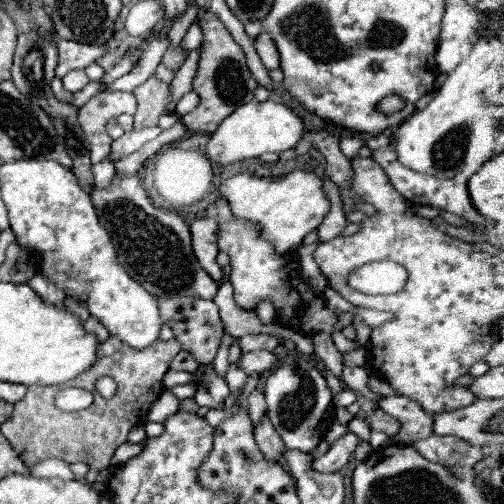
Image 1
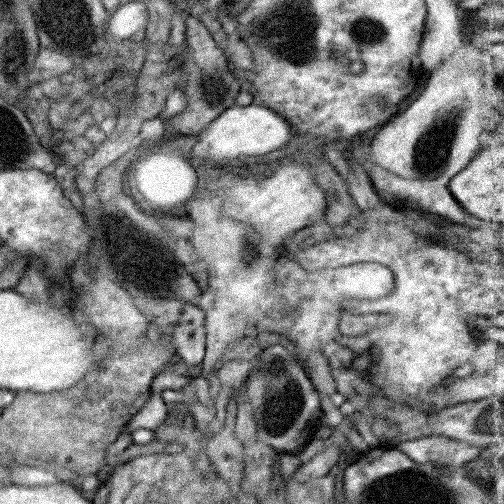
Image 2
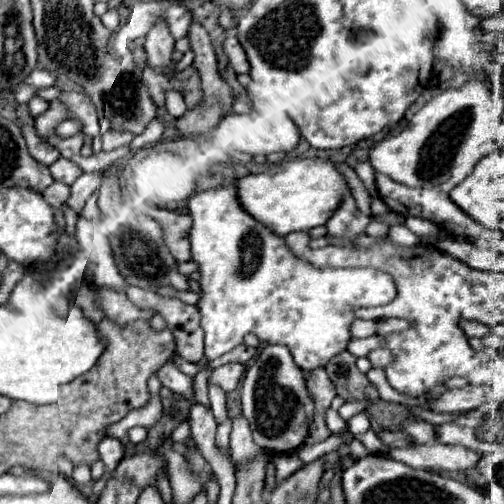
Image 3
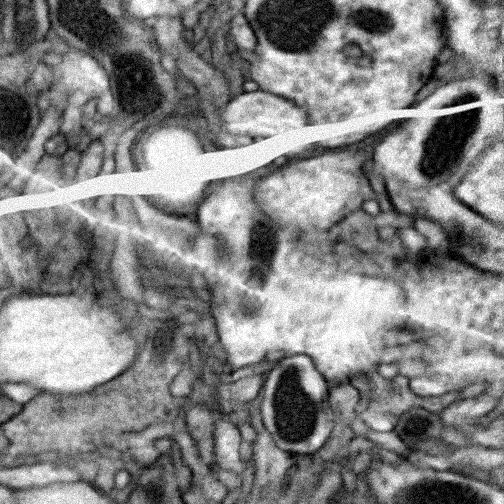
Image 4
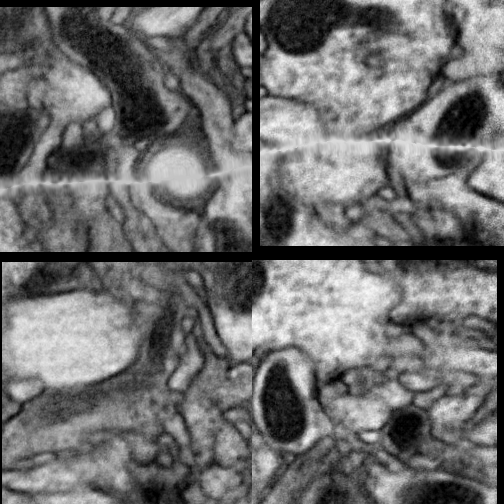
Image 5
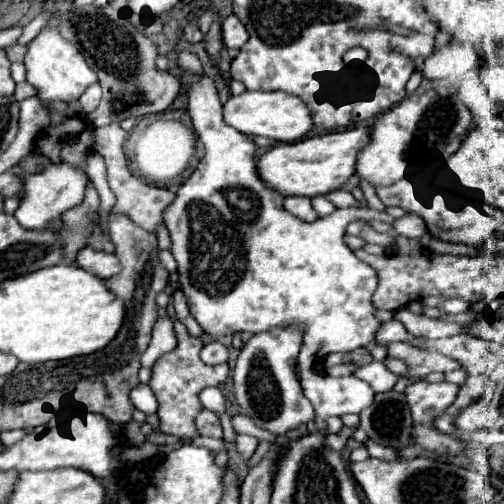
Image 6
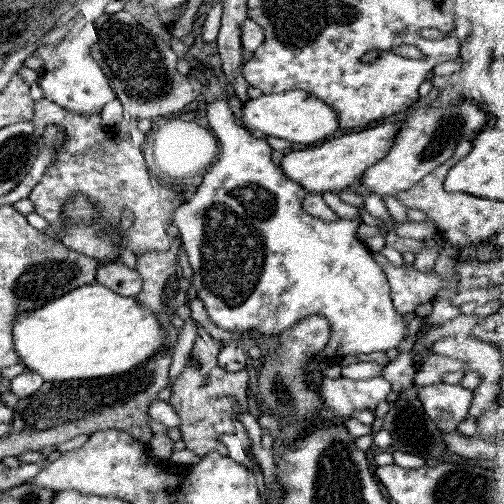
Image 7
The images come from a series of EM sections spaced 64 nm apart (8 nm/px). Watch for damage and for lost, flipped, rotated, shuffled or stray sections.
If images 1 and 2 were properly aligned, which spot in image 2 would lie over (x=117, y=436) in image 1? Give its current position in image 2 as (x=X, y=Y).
(x=105, y=442)

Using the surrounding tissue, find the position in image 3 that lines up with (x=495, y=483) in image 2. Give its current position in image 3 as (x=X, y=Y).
(x=489, y=491)

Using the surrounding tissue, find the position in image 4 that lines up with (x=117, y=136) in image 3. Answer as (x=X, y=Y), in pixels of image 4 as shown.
(x=128, y=117)

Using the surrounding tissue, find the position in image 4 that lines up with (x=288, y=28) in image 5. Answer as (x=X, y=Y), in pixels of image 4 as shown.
(x=278, y=25)

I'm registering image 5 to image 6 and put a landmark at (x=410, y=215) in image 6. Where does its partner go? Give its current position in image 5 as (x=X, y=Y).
(x=442, y=217)

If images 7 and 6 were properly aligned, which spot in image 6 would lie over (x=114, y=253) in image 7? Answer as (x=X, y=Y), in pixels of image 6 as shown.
(x=90, y=232)

